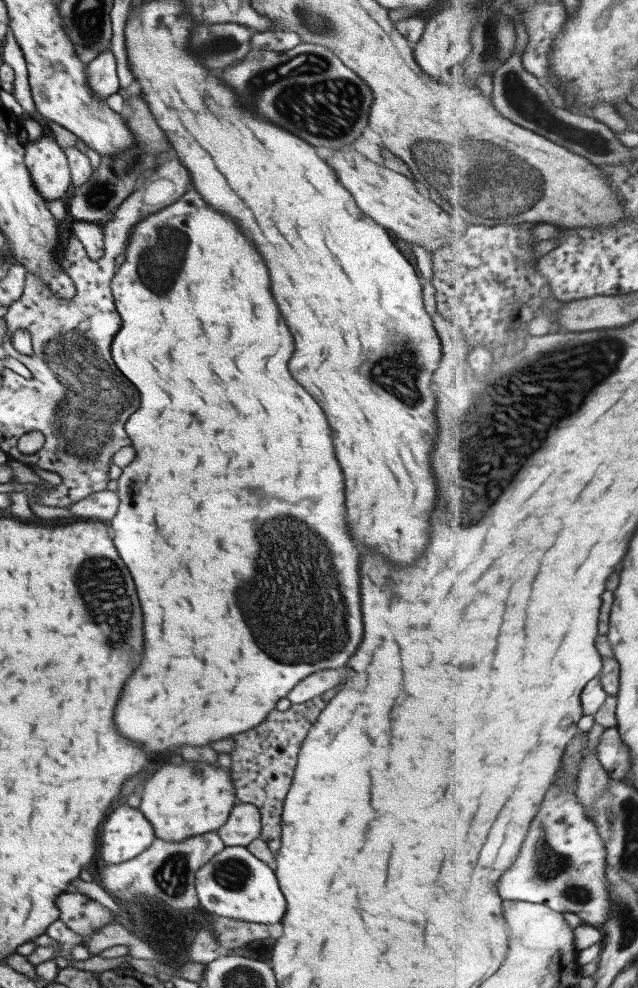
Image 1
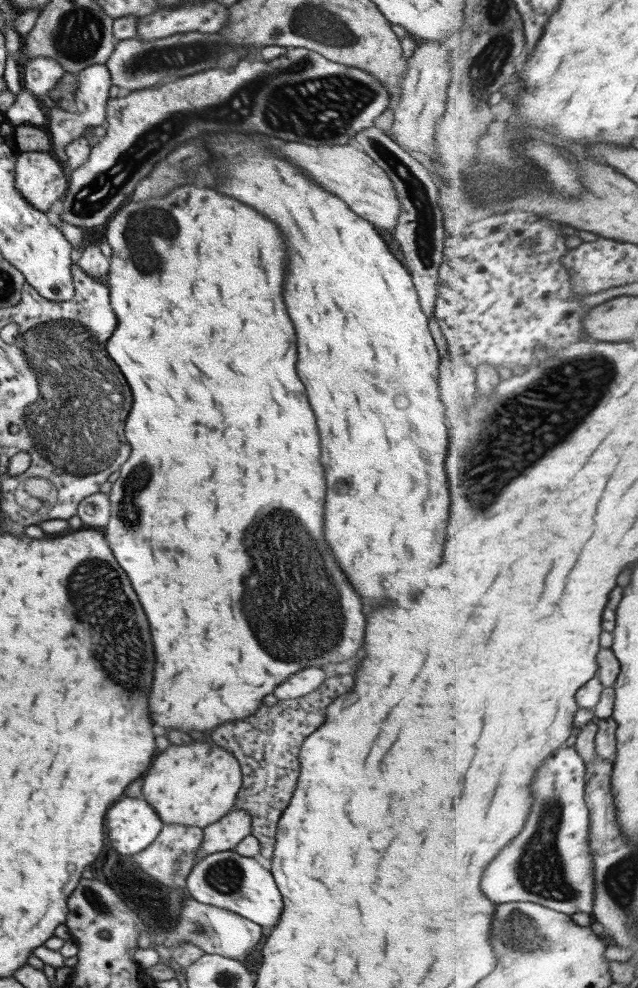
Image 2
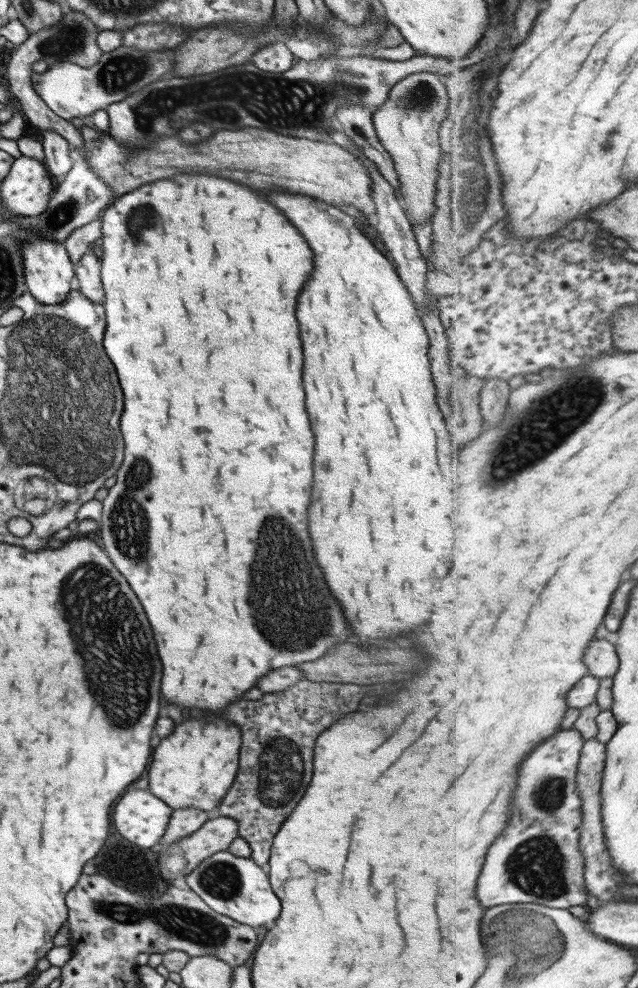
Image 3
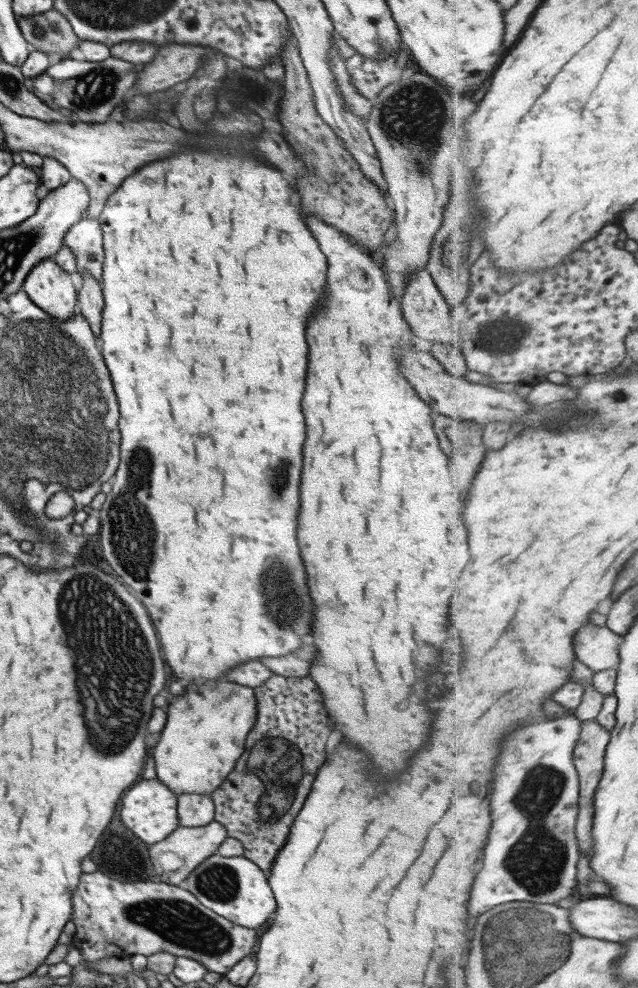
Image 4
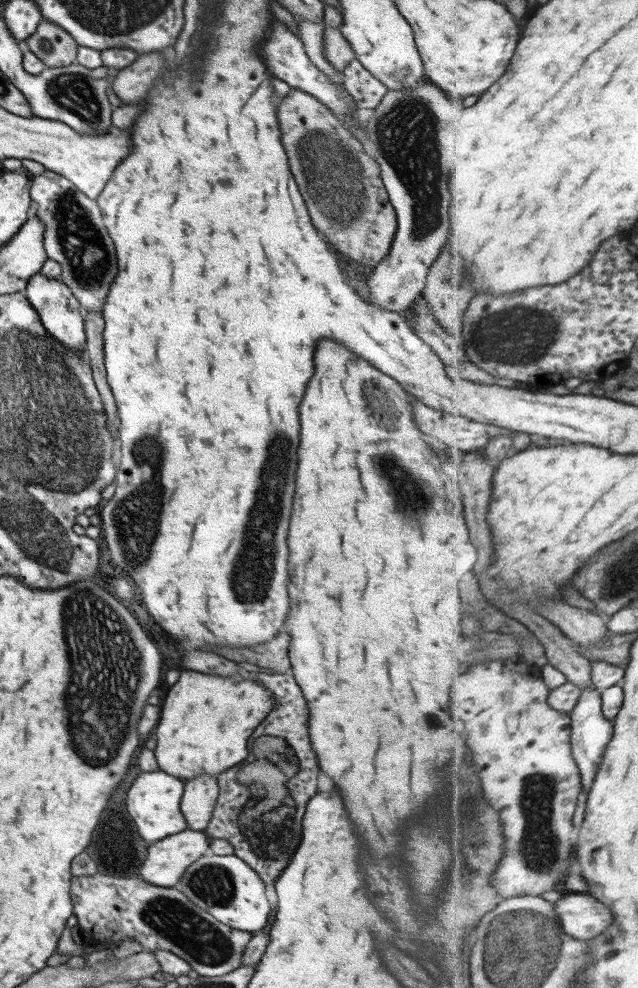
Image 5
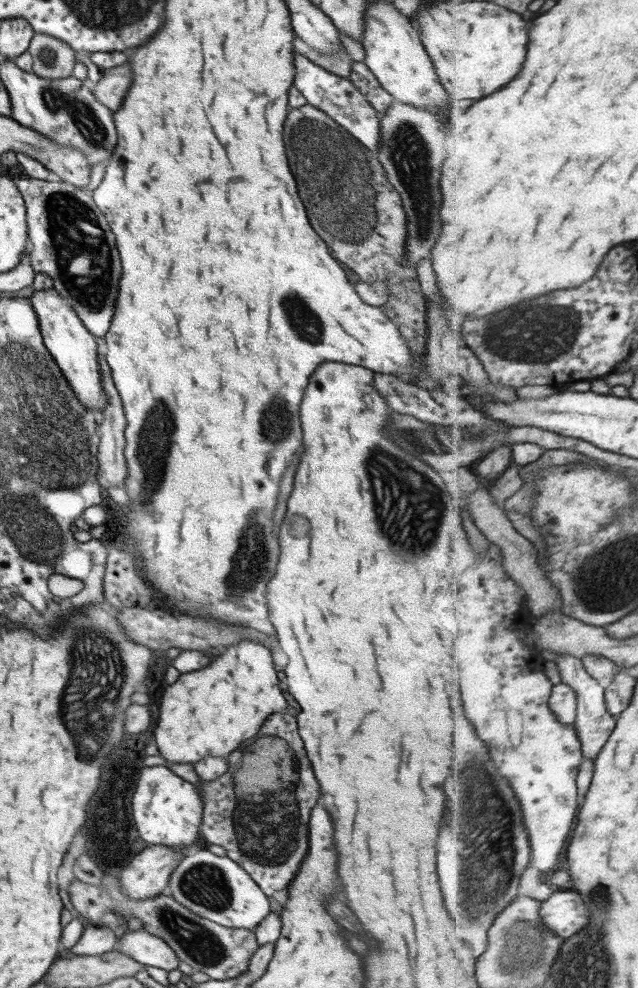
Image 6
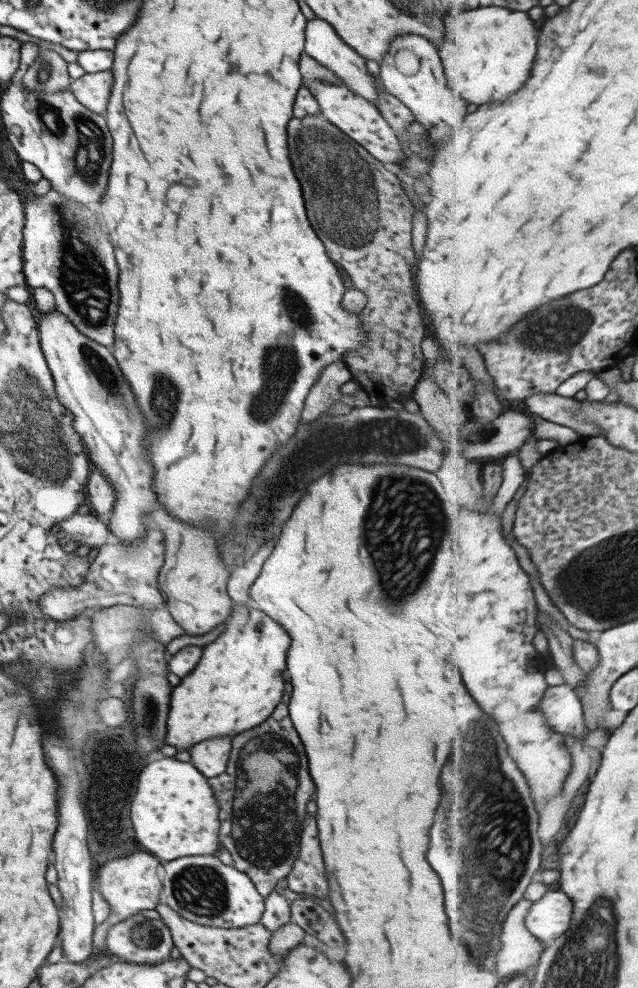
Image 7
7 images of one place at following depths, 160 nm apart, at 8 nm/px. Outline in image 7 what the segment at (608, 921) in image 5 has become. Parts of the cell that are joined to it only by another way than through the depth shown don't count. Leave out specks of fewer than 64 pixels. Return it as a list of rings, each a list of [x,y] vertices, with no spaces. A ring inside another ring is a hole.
[[[561,890],[549,891],[541,900],[534,902],[527,917],[526,925],[540,941],[544,942],[545,946],[548,946],[556,939],[563,938],[570,929],[574,918],[573,908],[575,908],[573,899],[566,892]]]

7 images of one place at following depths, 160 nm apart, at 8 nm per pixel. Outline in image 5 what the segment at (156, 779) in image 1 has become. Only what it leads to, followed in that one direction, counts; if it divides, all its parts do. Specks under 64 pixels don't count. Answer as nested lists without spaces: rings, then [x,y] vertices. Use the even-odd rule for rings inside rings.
[[[185,670],[179,674],[179,680],[165,694],[165,700],[161,704],[161,718],[154,730],[157,745],[153,752],[159,771],[184,783],[200,775],[217,778],[219,773],[246,759],[247,738],[274,707],[270,690],[249,675],[241,672],[233,676],[207,676],[193,670]]]

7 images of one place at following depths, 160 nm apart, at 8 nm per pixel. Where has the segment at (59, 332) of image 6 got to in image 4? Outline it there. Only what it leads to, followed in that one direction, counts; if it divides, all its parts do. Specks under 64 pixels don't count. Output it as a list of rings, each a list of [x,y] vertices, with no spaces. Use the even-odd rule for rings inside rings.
[[[52,257],[33,266],[22,287],[28,300],[53,319],[65,322],[76,312],[76,292],[69,273],[63,272]]]

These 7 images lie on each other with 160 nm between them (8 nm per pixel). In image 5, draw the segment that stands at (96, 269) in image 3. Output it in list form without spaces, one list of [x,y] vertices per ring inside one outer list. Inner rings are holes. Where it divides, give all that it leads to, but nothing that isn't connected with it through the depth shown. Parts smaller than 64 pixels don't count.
[[[82,310],[82,313],[85,324],[84,351],[88,356],[88,363],[94,385],[98,390],[101,402],[103,402],[105,414],[107,414],[106,427],[110,435],[115,436],[117,426],[119,426],[119,420],[117,420],[116,406],[112,398],[112,392],[106,381],[106,372],[102,359],[102,332],[104,328],[102,313],[96,313],[95,311],[89,313],[85,312],[85,310]]]

